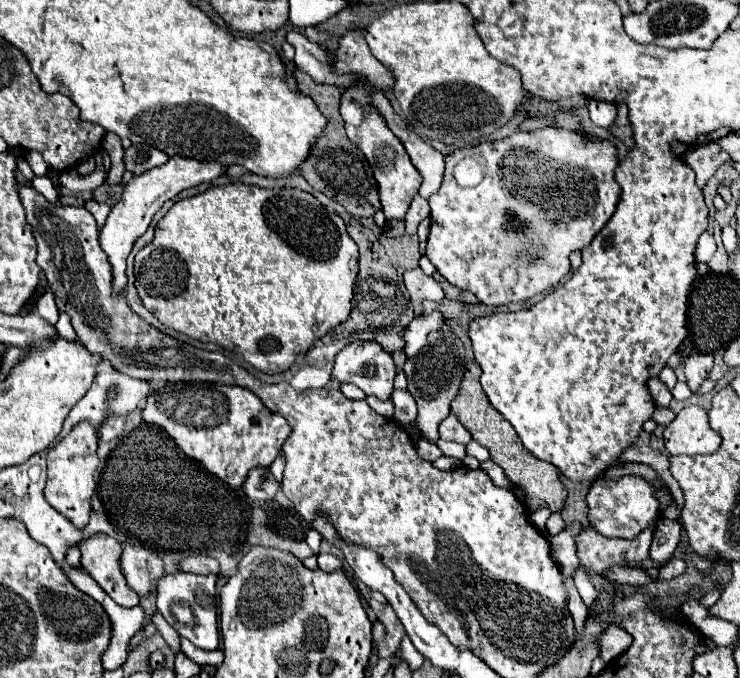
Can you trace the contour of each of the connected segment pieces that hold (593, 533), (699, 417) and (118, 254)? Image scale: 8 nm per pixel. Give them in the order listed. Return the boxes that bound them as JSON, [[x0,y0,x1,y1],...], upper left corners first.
[[577,526,653,580],[665,406,721,454],[99,158,225,296]]

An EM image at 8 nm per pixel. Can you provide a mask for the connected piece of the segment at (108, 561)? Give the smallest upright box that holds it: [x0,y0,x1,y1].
[79,534,139,608]

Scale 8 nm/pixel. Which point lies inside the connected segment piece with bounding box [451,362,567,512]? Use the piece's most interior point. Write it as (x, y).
(543, 489)

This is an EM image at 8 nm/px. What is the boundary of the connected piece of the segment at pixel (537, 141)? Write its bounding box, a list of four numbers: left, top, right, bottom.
[425,128,621,306]

